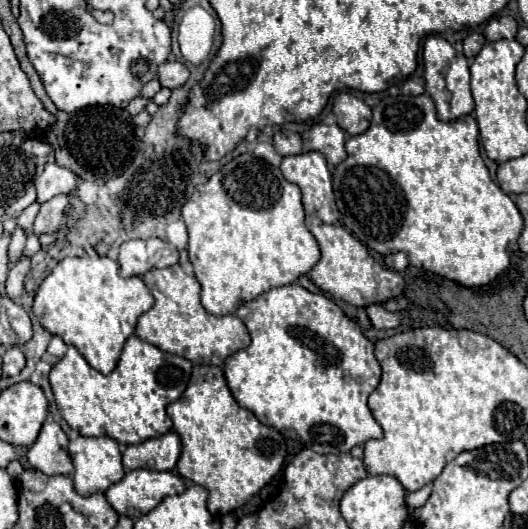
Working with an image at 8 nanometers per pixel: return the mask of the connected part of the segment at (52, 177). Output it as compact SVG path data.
M48 162L44 172L33 178L32 182L36 186L36 192L38 192L36 202L42 204L42 202L54 198L56 194L72 192L76 188L78 176L72 170L56 164L56 162Z

